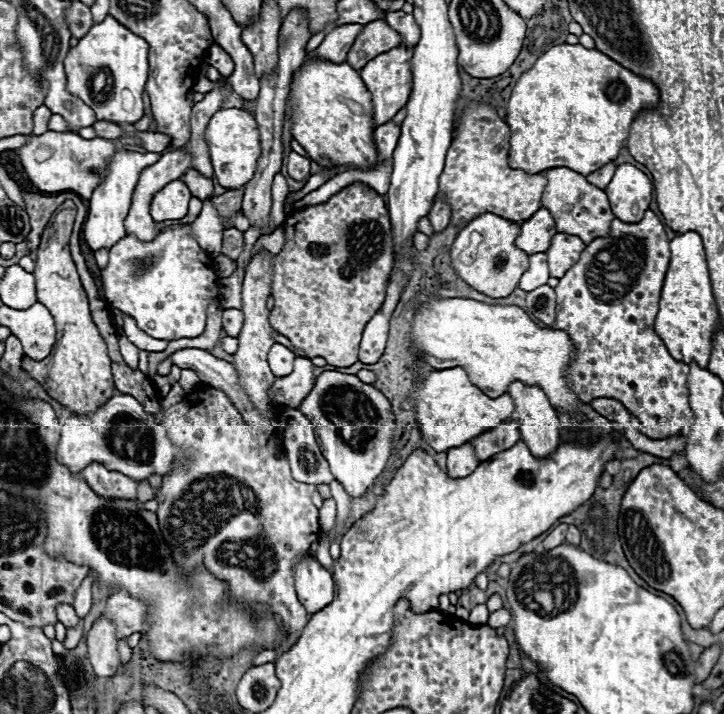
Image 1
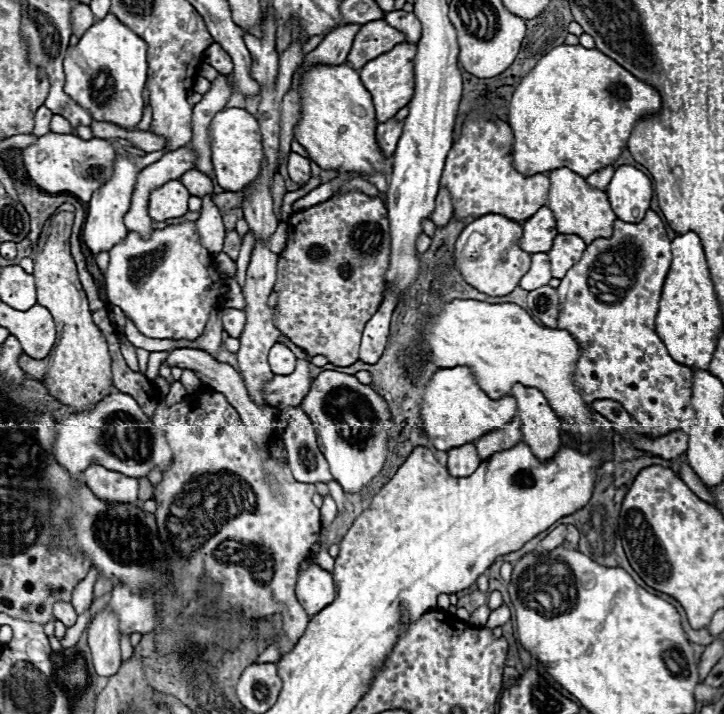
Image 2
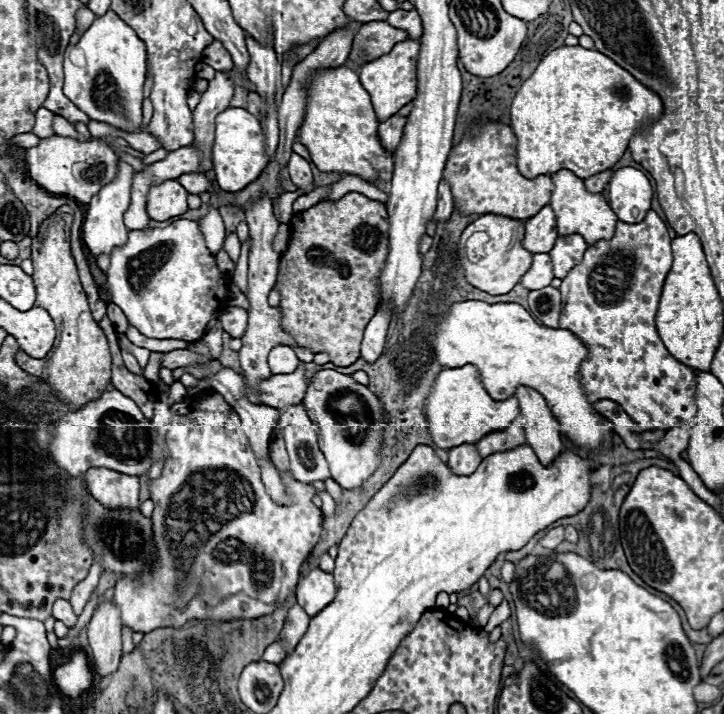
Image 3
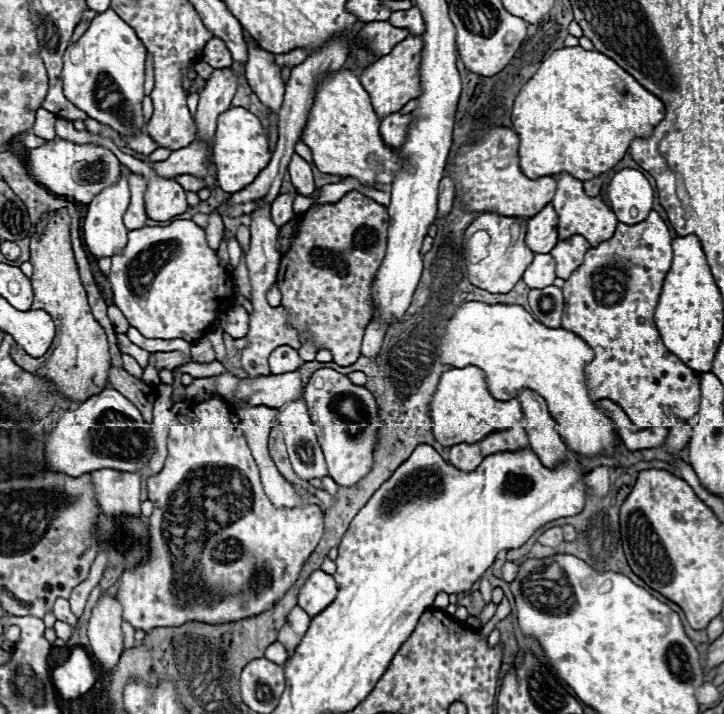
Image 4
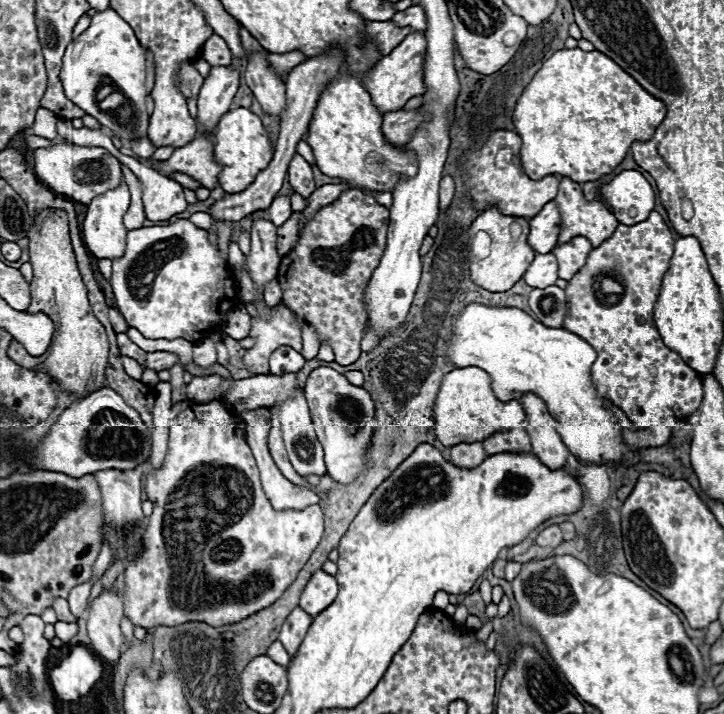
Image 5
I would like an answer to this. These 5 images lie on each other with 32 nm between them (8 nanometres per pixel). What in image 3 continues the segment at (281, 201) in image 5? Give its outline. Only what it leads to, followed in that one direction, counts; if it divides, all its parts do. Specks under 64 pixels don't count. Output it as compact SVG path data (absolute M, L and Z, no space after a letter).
M302 190L286 192L286 194L282 194L282 196L280 196L280 200L274 204L274 214L276 214L276 218L278 218L278 222L280 222L280 224L288 224L288 222L290 222L292 214L294 214L292 204L294 204L294 200L296 200L298 196L302 196L302 194L304 194Z

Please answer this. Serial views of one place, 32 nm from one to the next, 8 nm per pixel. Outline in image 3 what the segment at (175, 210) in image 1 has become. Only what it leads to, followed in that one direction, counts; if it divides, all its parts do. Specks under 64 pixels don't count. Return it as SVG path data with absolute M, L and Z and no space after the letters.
M168 180L156 184L148 192L148 216L156 222L164 222L176 216L182 216L188 210L186 204L188 192L178 180Z

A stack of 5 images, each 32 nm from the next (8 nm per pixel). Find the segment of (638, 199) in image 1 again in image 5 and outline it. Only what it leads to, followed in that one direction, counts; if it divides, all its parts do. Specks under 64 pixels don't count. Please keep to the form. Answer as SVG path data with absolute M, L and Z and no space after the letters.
M622 170L600 190L602 200L622 224L638 224L654 208L654 190L638 170Z

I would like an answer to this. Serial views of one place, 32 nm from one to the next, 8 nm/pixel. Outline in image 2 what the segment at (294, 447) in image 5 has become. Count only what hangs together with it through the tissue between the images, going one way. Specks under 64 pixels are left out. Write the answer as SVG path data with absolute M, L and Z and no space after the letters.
M286 408L280 414L282 440L288 450L288 464L298 482L316 484L330 482L328 462L316 444L316 432L300 408Z

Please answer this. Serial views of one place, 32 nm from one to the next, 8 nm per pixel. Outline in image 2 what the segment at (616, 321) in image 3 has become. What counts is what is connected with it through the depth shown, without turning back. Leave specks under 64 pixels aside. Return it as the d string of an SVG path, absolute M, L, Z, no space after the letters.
M648 210L644 220L638 224L616 220L614 234L610 238L598 238L592 244L588 244L580 262L566 272L566 276L560 280L560 286L556 288L560 296L556 328L568 330L582 348L582 356L576 362L572 380L578 392L582 392L584 402L590 404L600 398L620 402L626 408L626 412L642 426L642 430L655 438L676 429L686 430L684 428L691 426L694 420L694 410L690 404L692 390L688 390L688 378L692 376L692 370L690 366L676 362L668 354L664 342L658 338L654 330L660 292L670 262L670 238L666 234L664 222L658 218L656 212Z

